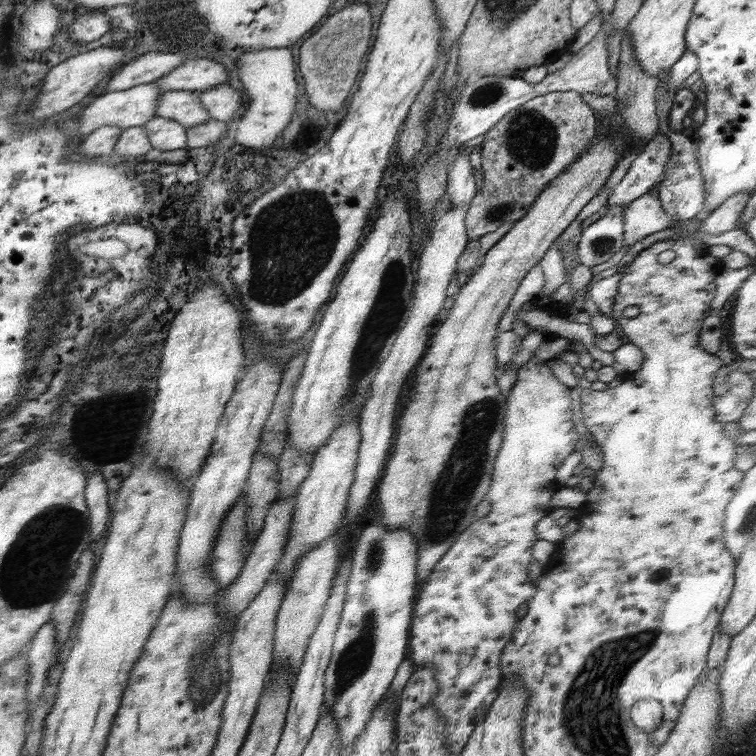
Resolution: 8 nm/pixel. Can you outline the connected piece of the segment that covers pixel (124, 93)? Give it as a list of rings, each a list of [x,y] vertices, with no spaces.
[[[154,83],[141,84],[128,90],[120,90],[118,92],[108,92],[95,97],[80,114],[78,118],[78,136],[85,139],[94,131],[102,126],[120,126],[120,129],[127,130],[134,126],[143,126],[148,120],[154,119],[157,114],[158,97],[163,93]]]

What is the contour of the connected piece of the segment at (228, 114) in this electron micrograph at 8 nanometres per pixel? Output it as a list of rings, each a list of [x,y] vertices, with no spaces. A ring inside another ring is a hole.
[[[222,83],[199,92],[202,106],[213,120],[232,123],[232,118],[243,112],[247,97],[239,90]]]

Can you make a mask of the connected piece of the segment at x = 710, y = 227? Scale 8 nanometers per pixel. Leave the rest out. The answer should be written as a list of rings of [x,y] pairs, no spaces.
[[[734,194],[730,199],[714,209],[711,214],[702,221],[700,230],[704,233],[718,236],[727,230],[736,228],[738,220],[741,218],[741,212],[748,203],[751,196],[748,194]]]

